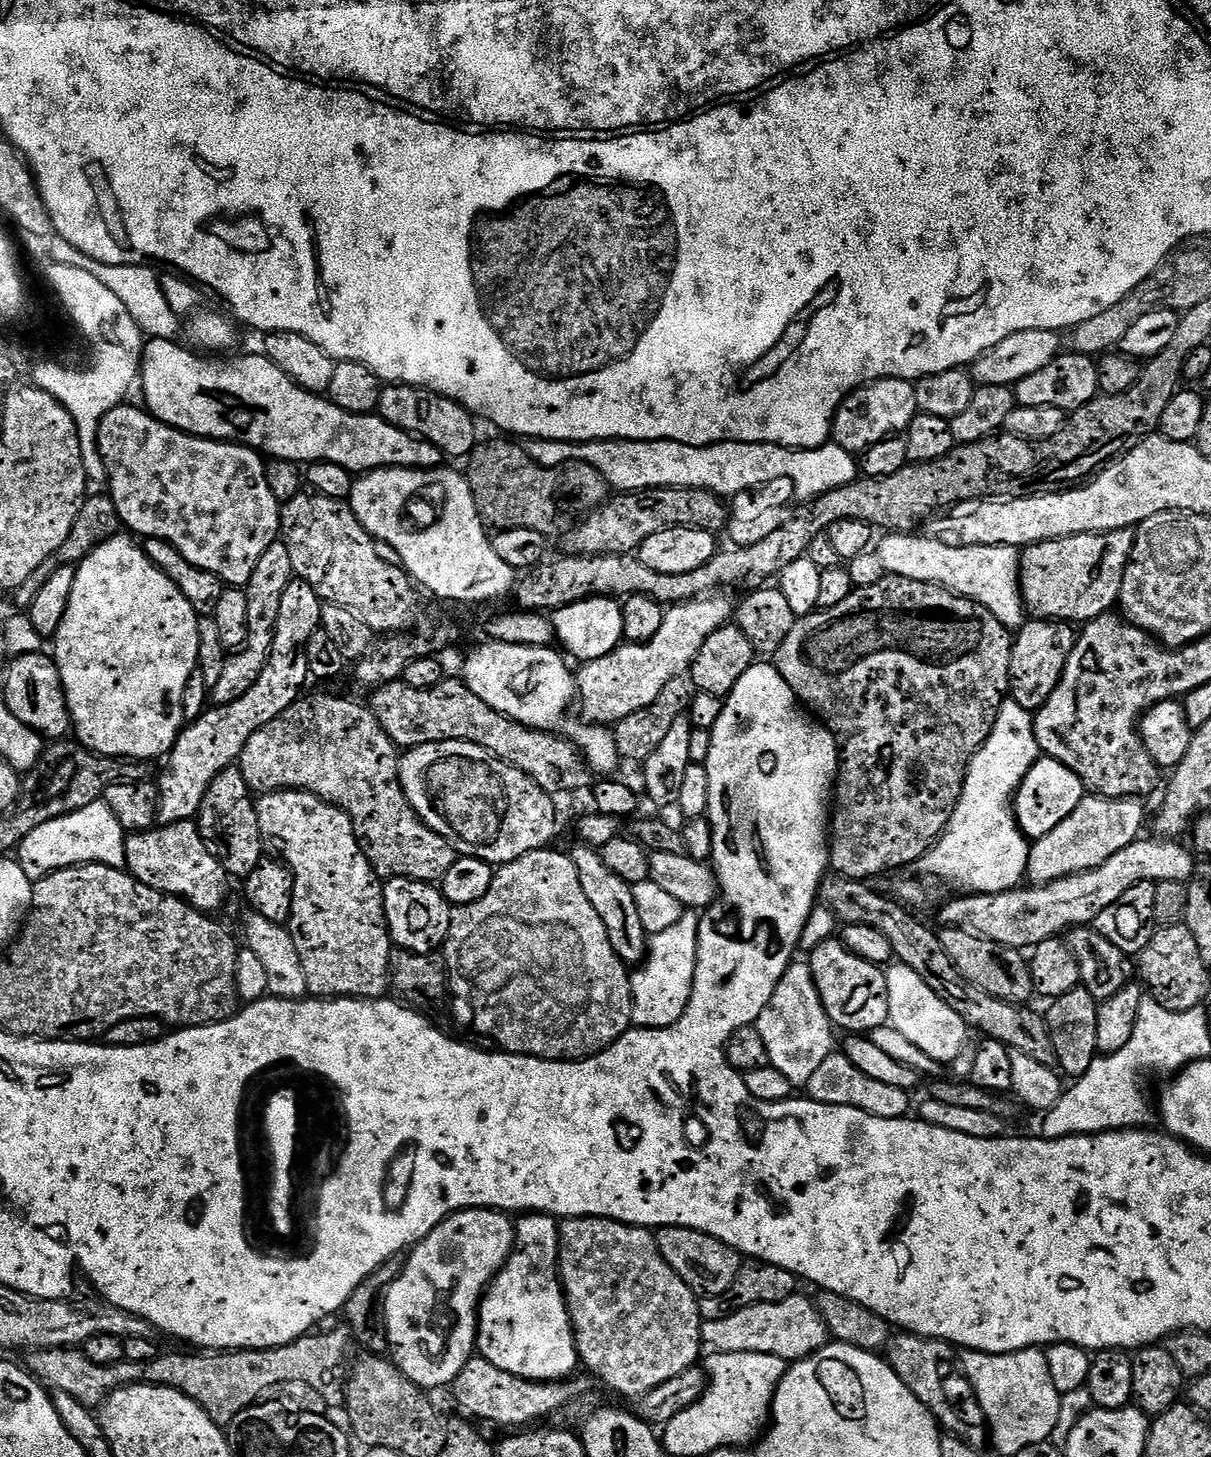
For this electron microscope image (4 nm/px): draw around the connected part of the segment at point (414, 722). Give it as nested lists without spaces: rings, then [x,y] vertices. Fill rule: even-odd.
[[[445,678],[433,688],[412,688],[403,682],[384,684],[371,693],[370,707],[378,718],[382,730],[401,749],[416,748],[420,744],[433,744],[439,740],[465,740],[482,746],[499,760],[522,770],[546,793],[580,792],[594,784],[592,767],[584,761],[571,740],[555,733],[528,728],[498,710],[486,706],[463,679]]]

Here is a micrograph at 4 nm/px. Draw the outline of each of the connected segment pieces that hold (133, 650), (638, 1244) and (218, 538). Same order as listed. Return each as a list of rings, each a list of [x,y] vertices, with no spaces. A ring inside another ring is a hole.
[[[128,534],[111,536],[105,544],[95,548],[87,558],[80,561],[76,568],[74,590],[70,590],[70,606],[66,606],[66,618],[62,618],[62,626],[58,626],[54,637],[54,643],[56,643],[54,659],[62,678],[68,712],[72,715],[71,731],[74,736],[76,732],[75,739],[80,745],[100,756],[115,756],[128,762],[149,762],[148,760],[156,760],[159,756],[160,759],[167,757],[185,727],[183,694],[191,672],[196,670],[200,663],[198,658],[198,622],[200,617],[197,616],[194,606],[190,606],[190,602],[186,602],[182,590],[178,590],[178,586],[174,586],[174,582],[170,582],[170,578],[166,578],[166,574],[162,574],[162,570],[158,570],[152,565],[143,547],[135,542],[137,543]]]
[[[570,1216],[559,1221],[560,1225],[560,1282],[564,1285],[564,1296],[568,1300],[568,1313],[572,1319],[572,1332],[576,1335],[577,1357],[600,1356],[600,1372],[608,1380],[625,1380],[628,1384],[636,1384],[637,1393],[643,1394],[678,1378],[678,1374],[687,1372],[697,1363],[700,1356],[702,1341],[700,1339],[700,1300],[696,1293],[670,1270],[666,1258],[656,1245],[656,1237],[647,1228],[639,1228],[633,1224],[623,1224],[617,1220],[607,1220],[597,1216]]]
[[[121,406],[110,410],[110,414],[106,414],[106,418],[100,420],[100,433],[98,434],[100,453],[106,462],[106,470],[108,471],[108,492],[120,515],[121,525],[137,537],[153,536],[170,542],[170,546],[174,546],[178,550],[178,554],[182,554],[182,558],[186,558],[186,562],[194,562],[194,566],[202,566],[202,570],[210,570],[210,574],[218,574],[218,578],[223,580],[225,585],[243,586],[248,584],[250,574],[254,574],[254,566],[258,566],[258,558],[262,558],[262,554],[266,554],[267,548],[280,536],[282,504],[276,500],[267,482],[265,457],[257,449],[249,448],[247,444],[191,436],[188,432],[179,432],[176,428],[171,428],[169,424],[163,424],[143,407],[140,407],[141,409],[128,407]]]

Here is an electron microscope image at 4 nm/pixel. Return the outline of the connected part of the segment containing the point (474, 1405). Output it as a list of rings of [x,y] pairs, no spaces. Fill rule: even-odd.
[[[476,1354],[465,1362],[458,1378],[450,1385],[450,1392],[456,1395],[456,1404],[469,1417],[477,1421],[489,1420],[492,1424],[505,1424],[508,1430],[521,1426],[532,1426],[535,1420],[547,1421],[555,1412],[562,1410],[570,1401],[593,1391],[592,1380],[588,1376],[577,1375],[563,1382],[559,1380],[527,1380],[518,1378],[506,1370],[498,1370],[494,1362]]]

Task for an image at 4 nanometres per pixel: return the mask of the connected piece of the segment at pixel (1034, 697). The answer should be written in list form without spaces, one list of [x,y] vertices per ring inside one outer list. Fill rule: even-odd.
[[[1032,618],[1020,625],[1012,641],[1008,679],[1011,699],[1015,700],[1018,706],[1035,714],[1048,701],[1050,694],[1054,694],[1066,670],[1066,662],[1076,645],[1077,635],[1077,629],[1062,620]]]

